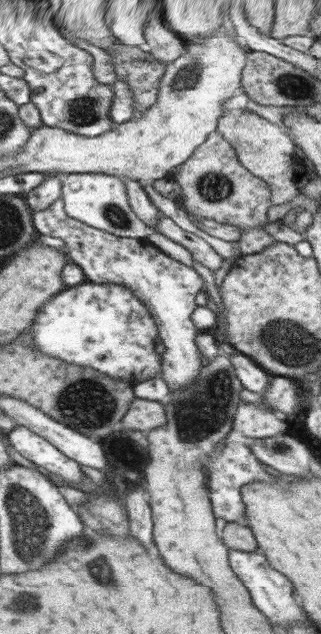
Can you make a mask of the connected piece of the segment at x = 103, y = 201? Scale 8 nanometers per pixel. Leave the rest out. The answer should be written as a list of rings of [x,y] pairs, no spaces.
[[[66,174],[62,178],[60,192],[59,199],[62,202],[64,212],[89,227],[105,231],[114,237],[127,237],[135,240],[145,239],[153,233],[129,209],[127,197],[125,197],[125,187],[123,187],[121,179],[117,179],[113,174]]]

